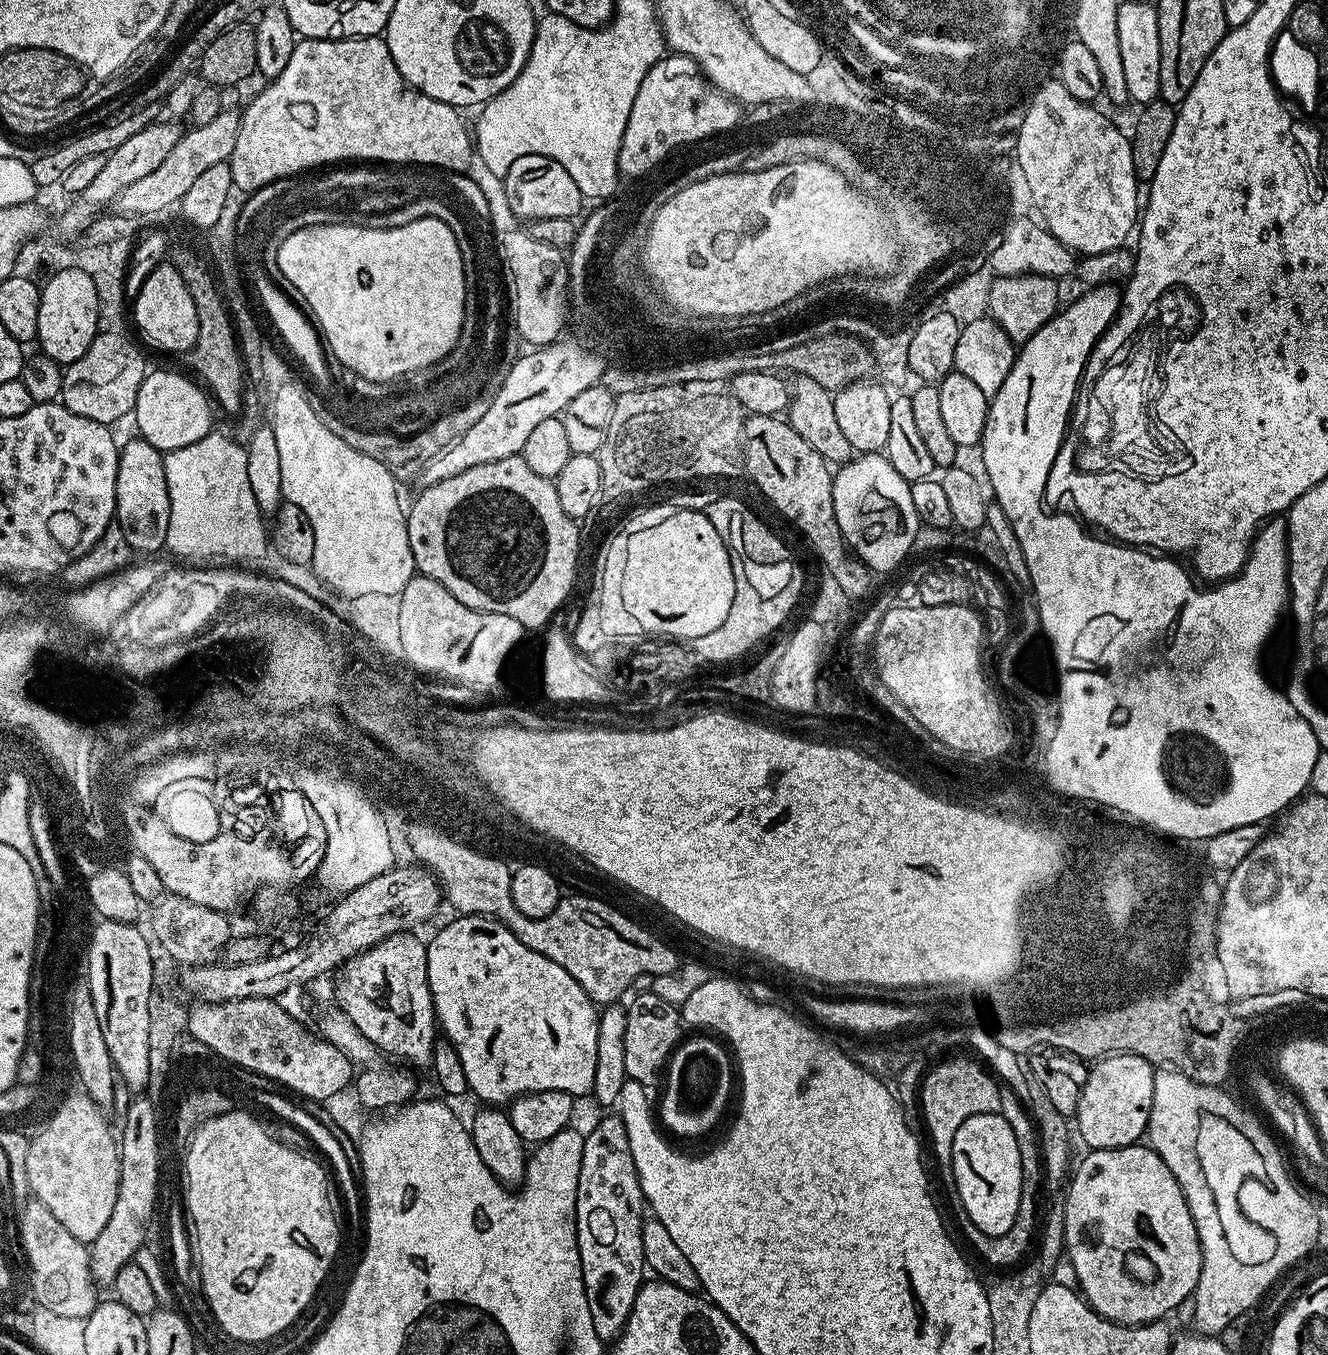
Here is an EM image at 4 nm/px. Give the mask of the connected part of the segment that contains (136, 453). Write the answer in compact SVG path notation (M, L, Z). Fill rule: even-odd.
M142 438L123 441L116 475L115 523L120 523L123 543L133 553L156 552L168 542L170 526L170 490L166 486L165 453L159 452Z

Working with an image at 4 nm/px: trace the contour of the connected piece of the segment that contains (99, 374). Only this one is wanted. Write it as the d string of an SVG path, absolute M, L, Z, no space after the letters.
M97 331L86 354L64 368L62 394L64 407L82 418L102 422L109 426L123 416L131 417L136 411L138 390L146 375L144 356L134 341L125 334L108 334Z

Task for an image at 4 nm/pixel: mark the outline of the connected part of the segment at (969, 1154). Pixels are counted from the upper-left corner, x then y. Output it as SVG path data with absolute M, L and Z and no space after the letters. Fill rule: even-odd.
M979 1112L966 1118L962 1126L958 1126L958 1134L954 1134L950 1171L956 1179L956 1192L960 1195L961 1206L964 1207L962 1212L985 1235L1006 1235L1010 1226L1014 1226L1023 1178L1018 1144L1019 1141L1014 1138L1014 1130L1010 1130L1003 1116L994 1112Z

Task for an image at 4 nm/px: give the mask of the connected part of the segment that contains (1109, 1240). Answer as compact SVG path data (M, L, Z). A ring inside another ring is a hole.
M1147 1143L1127 1144L1125 1148L1097 1148L1087 1154L1089 1156L1077 1168L1075 1165L1063 1193L1065 1196L1062 1196L1062 1203L1065 1206L1064 1252L1074 1266L1079 1291L1093 1311L1102 1319L1111 1320L1113 1324L1141 1325L1165 1319L1169 1315L1167 1312L1172 1312L1179 1304L1184 1304L1187 1300L1189 1303L1193 1299L1198 1278L1202 1274L1202 1246L1198 1230L1194 1226L1194 1218L1190 1214L1190 1206L1182 1194L1182 1186L1178 1186L1178 1178L1170 1174L1170 1166L1166 1166L1166 1162L1162 1162L1160 1155Z

